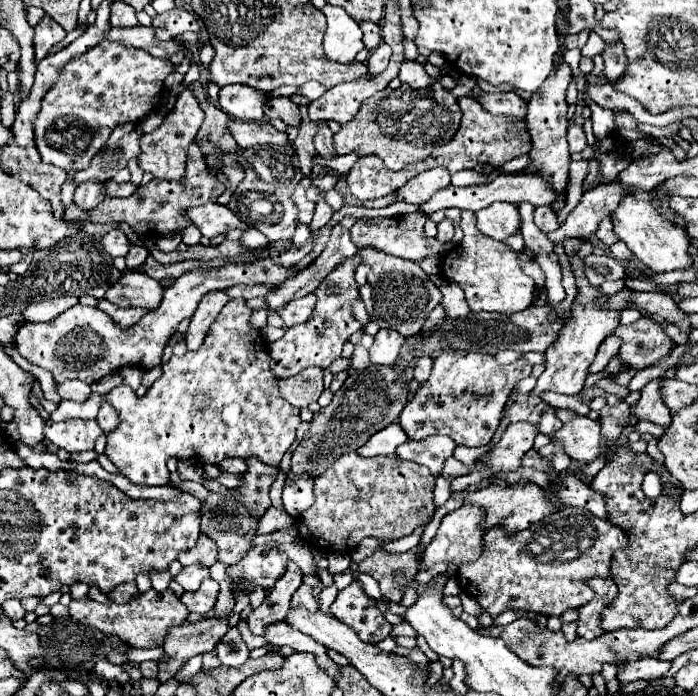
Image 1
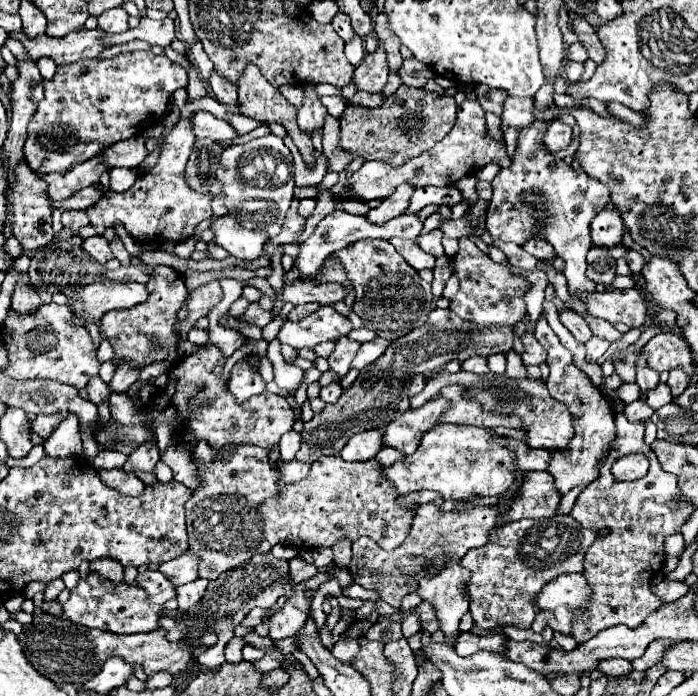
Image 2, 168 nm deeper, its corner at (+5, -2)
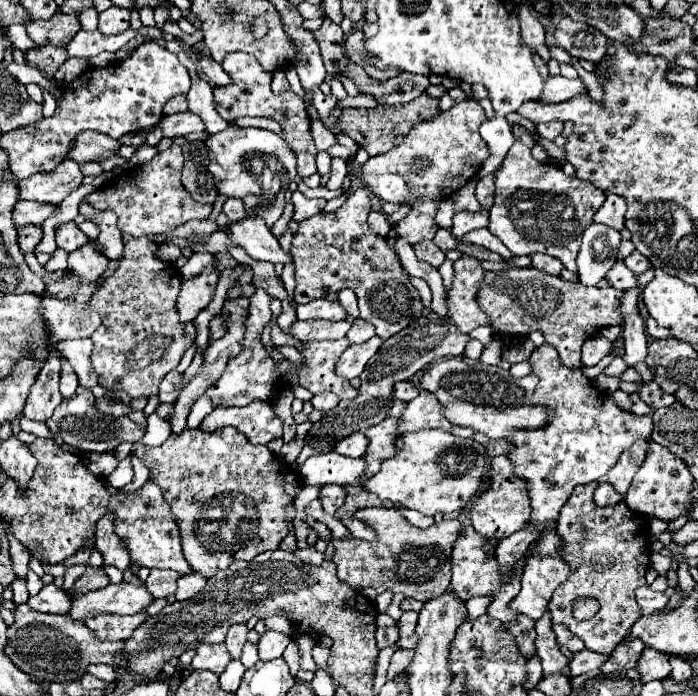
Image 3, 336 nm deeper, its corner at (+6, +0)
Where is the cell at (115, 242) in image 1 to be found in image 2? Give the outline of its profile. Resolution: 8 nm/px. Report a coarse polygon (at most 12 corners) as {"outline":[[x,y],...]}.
{"outline":[[102,235],[84,239],[84,249],[94,261],[112,259],[110,245]]}

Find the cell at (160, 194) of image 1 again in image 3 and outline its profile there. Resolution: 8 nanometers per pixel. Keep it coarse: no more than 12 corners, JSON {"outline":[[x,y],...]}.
{"outline":[[185,137],[87,195],[121,233],[171,233],[211,205],[181,185]]}

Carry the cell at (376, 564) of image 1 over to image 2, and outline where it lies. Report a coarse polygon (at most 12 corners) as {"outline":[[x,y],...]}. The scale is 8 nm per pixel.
{"outline":[[494,507],[414,509],[404,545],[352,543],[348,571],[398,609],[422,577],[482,547]]}

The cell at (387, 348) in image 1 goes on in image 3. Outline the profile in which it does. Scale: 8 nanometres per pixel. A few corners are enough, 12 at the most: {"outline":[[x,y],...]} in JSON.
{"outline":[[381,337],[351,345],[337,363],[345,379],[359,377],[381,347]]}

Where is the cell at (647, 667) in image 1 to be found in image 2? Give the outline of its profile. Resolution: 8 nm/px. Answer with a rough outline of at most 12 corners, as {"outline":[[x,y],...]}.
{"outline":[[606,659],[594,669],[614,677],[632,671],[626,659]]}

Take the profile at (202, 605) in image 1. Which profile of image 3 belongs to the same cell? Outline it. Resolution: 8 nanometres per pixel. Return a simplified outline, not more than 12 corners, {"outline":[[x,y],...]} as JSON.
{"outline":[[199,573],[183,575],[177,581],[177,601],[197,595],[205,577]]}

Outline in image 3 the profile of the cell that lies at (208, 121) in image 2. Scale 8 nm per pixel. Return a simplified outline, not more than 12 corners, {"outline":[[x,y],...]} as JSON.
{"outline":[[185,111],[163,115],[165,137],[205,131],[199,115]]}

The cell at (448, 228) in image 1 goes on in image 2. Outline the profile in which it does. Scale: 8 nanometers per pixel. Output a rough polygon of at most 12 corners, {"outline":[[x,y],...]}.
{"outline":[[442,231],[418,235],[416,243],[422,251],[442,257]]}

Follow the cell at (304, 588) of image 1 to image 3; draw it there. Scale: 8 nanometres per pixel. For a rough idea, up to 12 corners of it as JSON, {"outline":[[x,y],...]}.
{"outline":[[279,631],[261,635],[259,657],[271,661],[283,655],[291,637]]}

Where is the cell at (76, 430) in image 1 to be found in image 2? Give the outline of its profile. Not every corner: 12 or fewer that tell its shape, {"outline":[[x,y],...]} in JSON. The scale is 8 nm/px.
{"outline":[[68,413],[36,415],[32,431],[48,439]]}

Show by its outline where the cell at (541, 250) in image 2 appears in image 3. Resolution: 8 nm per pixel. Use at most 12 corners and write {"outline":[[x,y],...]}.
{"outline":[[533,253],[535,269],[559,275],[563,265],[555,257]]}

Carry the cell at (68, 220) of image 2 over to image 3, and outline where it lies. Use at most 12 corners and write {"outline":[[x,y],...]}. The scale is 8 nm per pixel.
{"outline":[[75,221],[59,225],[57,245],[67,253],[89,241]]}

